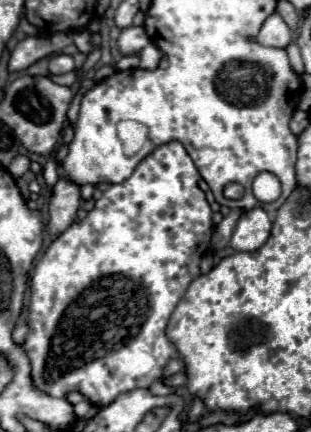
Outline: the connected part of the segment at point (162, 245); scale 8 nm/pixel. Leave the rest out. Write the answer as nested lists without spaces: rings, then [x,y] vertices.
[[[179,142],[163,144],[137,166],[137,170],[131,174],[131,178],[127,178],[121,184],[111,184],[109,190],[103,192],[103,198],[99,198],[95,202],[95,208],[85,216],[85,220],[73,222],[63,234],[59,234],[51,242],[51,246],[45,250],[43,258],[37,262],[33,276],[31,276],[31,302],[29,302],[29,320],[27,320],[31,330],[23,344],[25,352],[29,352],[31,376],[39,390],[47,392],[49,396],[55,396],[55,398],[65,398],[69,392],[79,390],[83,396],[87,396],[87,400],[91,400],[95,406],[101,408],[101,406],[107,406],[109,402],[113,402],[113,398],[117,398],[117,394],[121,394],[125,390],[133,390],[137,386],[149,388],[155,380],[165,378],[167,362],[171,358],[179,356],[175,344],[165,334],[171,306],[173,308],[177,306],[177,302],[185,296],[189,282],[199,276],[199,262],[201,262],[203,254],[207,252],[207,248],[211,244],[211,234],[213,234],[213,220],[211,220],[213,212],[205,200],[205,194],[197,186],[197,182],[199,182],[199,172],[195,168],[193,160],[189,158],[189,154],[185,152],[185,148]]]

